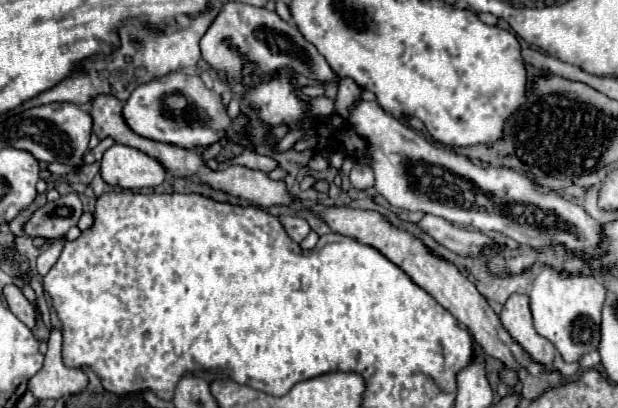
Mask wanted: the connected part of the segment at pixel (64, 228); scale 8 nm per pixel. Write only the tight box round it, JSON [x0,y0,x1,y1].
[22,194,82,240]

